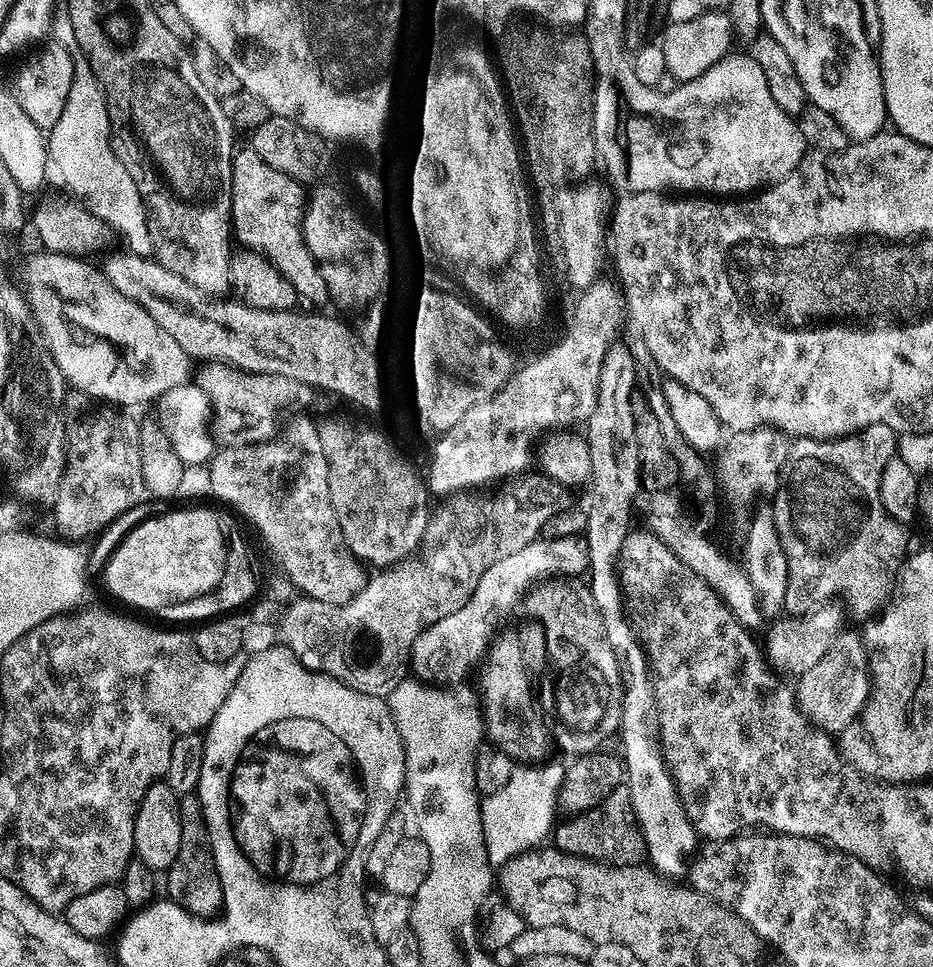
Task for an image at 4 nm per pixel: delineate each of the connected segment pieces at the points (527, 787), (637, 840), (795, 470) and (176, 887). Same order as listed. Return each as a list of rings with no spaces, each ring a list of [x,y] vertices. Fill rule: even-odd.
[[[552,760],[549,764],[528,764],[525,768],[513,767],[506,786],[494,790],[480,801],[482,834],[488,851],[488,863],[503,866],[523,852],[539,849],[549,839],[557,823],[560,787],[564,781],[563,763]]]
[[[627,787],[614,789],[601,804],[588,812],[577,812],[564,819],[555,825],[554,846],[567,856],[597,860],[599,864],[613,864],[616,868],[634,866],[645,859],[644,840],[640,836],[640,828],[636,825],[636,815]]]
[[[875,424],[850,436],[837,436],[835,440],[796,438],[791,441],[788,457],[780,472],[780,484],[774,489],[773,496],[776,497],[771,497],[770,503],[782,550],[786,550],[788,583],[793,589],[804,588],[809,605],[827,601],[832,584],[838,591],[848,592],[853,606],[860,612],[871,613],[885,603],[906,550],[905,525],[886,514],[880,498],[882,470],[886,470],[886,462],[897,455],[897,437],[890,426]]]
[[[184,794],[179,797],[180,830],[182,842],[178,858],[166,869],[168,876],[167,899],[182,906],[193,918],[212,918],[221,911],[223,898],[220,879],[216,873],[216,864],[212,860],[212,850],[208,843],[208,827],[204,821],[204,811],[200,805],[199,795]]]

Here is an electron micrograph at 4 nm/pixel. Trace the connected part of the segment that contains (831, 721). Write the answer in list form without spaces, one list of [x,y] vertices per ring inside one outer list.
[[[845,630],[834,642],[834,646],[806,674],[802,674],[794,684],[796,702],[801,712],[808,717],[815,727],[824,729],[829,734],[842,734],[847,728],[853,727],[859,721],[865,705],[870,697],[870,671],[868,668],[868,653],[864,651],[864,642],[859,631]]]

